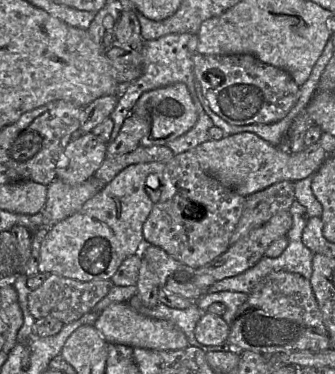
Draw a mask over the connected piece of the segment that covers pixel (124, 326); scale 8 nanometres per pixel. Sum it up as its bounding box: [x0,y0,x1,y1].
[94,303,189,350]

